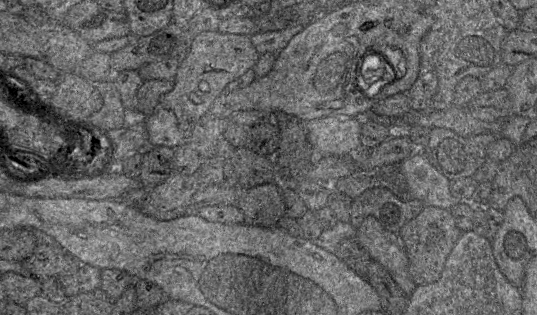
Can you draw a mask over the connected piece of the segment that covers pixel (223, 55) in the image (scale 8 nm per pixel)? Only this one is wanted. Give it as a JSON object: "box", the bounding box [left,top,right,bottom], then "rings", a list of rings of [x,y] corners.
{"box":[159,31,258,141],"rings":[[[204,31],[193,38],[187,55],[179,63],[173,78],[173,88],[159,100],[159,106],[176,116],[180,129],[185,133],[185,141],[187,131],[196,120],[208,113],[211,102],[222,90],[223,84],[250,69],[258,55],[247,35]]]}

